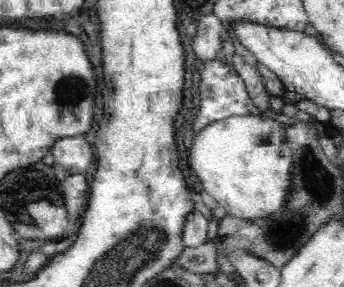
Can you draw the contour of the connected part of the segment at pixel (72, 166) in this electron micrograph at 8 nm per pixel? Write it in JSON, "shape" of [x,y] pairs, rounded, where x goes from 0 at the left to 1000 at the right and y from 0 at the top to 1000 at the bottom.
{"shape":[[[241,470],[172,484],[151,509],[148,537],[160,564],[209,610],[247,610],[273,554],[267,512]]]}

